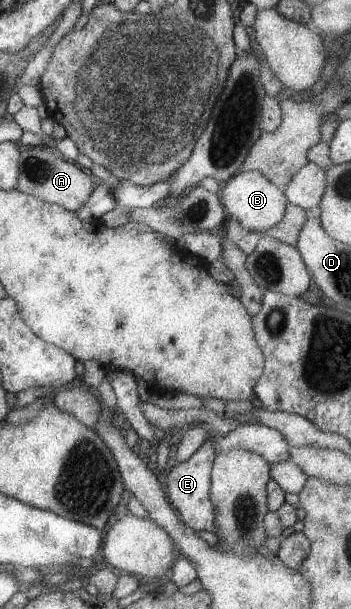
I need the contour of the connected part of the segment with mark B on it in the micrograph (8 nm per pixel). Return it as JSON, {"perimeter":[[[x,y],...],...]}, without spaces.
{"perimeter":[[[259,171],[235,172],[218,192],[224,213],[235,218],[243,228],[261,233],[277,224],[287,204],[283,188],[269,182]]]}

